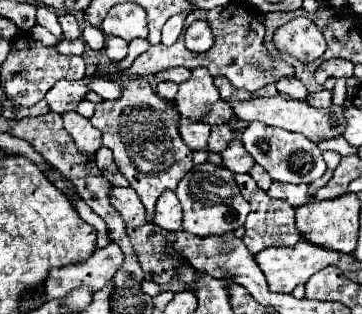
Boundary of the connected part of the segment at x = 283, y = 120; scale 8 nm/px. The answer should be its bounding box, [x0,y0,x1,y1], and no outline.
[230,96,346,142]

